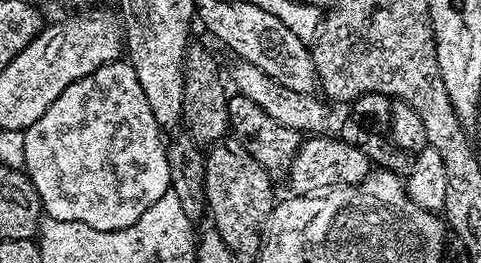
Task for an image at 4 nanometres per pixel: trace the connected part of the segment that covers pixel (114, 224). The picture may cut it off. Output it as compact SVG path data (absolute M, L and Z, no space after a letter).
M127 60L106 64L70 84L23 133L23 169L38 192L43 213L54 220L86 224L95 230L121 230L134 224L150 204L155 204L170 189L166 142L160 139L162 129L154 120L142 84L138 84L138 72Z

